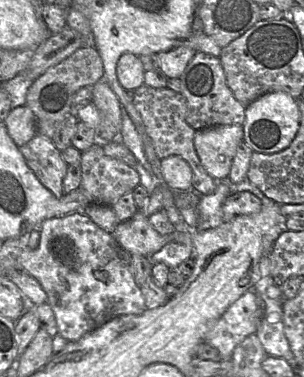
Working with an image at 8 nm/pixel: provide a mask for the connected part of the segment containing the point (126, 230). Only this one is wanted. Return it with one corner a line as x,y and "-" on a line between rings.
141,209
129,220
120,222
113,232
114,238
128,254
150,257
168,242
174,240
174,232
161,235

